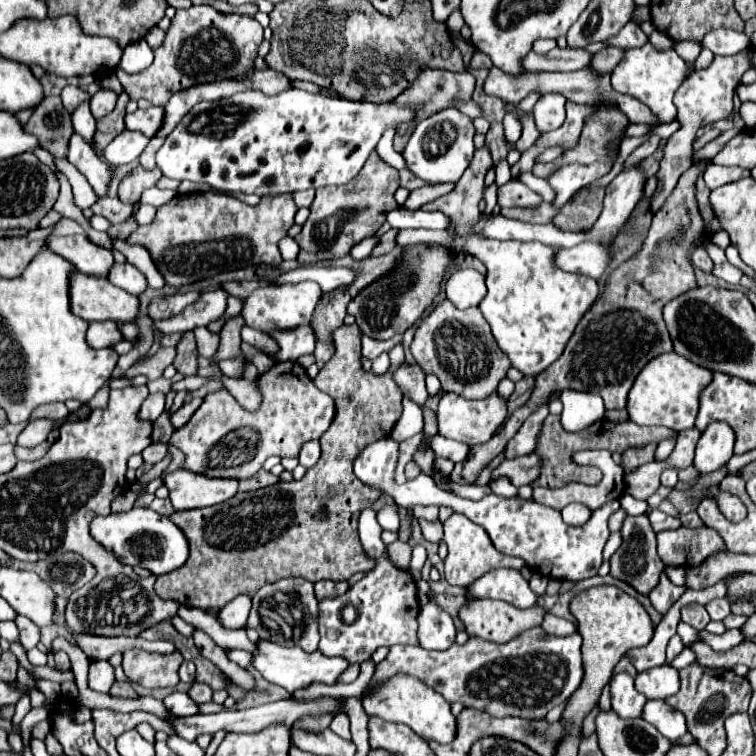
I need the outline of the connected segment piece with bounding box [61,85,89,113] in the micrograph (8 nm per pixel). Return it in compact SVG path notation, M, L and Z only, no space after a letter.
M67 85L63 91L61 91L61 99L63 99L63 105L65 109L71 113L77 109L77 103L81 99L89 99L89 95L85 91L81 91L79 87L73 87L73 85Z

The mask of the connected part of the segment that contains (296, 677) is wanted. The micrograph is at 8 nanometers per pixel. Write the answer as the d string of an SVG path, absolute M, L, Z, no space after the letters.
M259 639L257 649L253 651L253 667L269 681L275 685L285 687L289 693L295 693L301 687L311 685L313 681L325 683L325 685L335 685L337 677L345 671L345 667L349 663L345 663L345 659L341 657L325 657L321 651L315 653L305 653L301 651L301 647L283 647L265 639Z

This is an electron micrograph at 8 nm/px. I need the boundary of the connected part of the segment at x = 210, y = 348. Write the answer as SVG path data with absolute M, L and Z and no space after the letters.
M197 327L195 331L195 339L197 339L197 351L201 357L211 357L219 345L219 335L209 333L207 327Z

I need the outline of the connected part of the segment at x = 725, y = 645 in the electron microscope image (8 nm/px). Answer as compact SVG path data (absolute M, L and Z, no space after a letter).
M729 629L723 635L709 635L707 631L701 631L701 635L703 635L703 641L709 643L715 651L727 651L745 641L745 635L741 629Z

